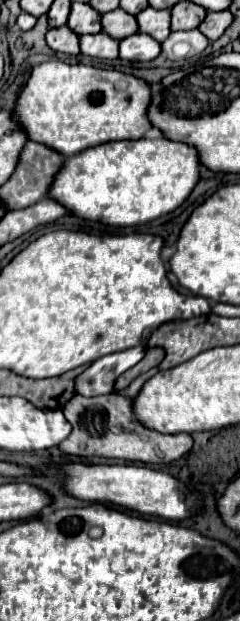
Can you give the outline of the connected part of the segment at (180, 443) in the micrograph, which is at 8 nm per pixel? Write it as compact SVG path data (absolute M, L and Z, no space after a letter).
M115 393L101 395L101 397L81 397L73 395L71 401L63 407L67 421L73 427L73 433L67 441L59 443L59 449L67 455L77 457L105 457L105 459L127 459L127 461L141 461L141 463L167 463L179 459L191 449L191 435L161 435L157 431L145 429L137 423L133 415L133 399L121 397Z

